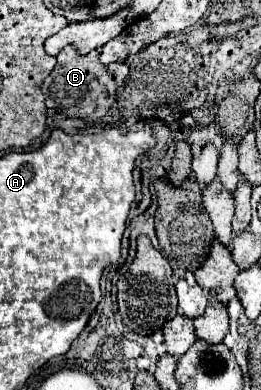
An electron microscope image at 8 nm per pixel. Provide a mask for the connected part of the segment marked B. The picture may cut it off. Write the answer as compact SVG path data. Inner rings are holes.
M74 47L62 49L62 53L56 57L54 71L44 79L44 95L46 95L46 107L54 113L64 113L68 117L78 117L82 121L94 121L102 115L106 115L108 107L116 99L116 89L124 83L128 75L126 63L112 63L102 65L100 53L90 51L88 55L78 55Z

